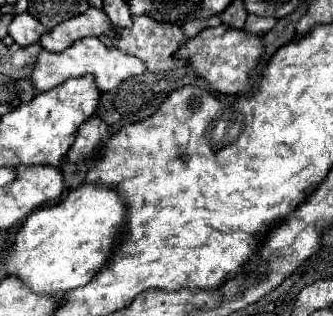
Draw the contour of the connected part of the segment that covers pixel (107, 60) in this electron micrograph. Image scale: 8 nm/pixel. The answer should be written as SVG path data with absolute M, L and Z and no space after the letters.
M82 38L76 44L72 44L68 50L58 52L58 54L42 50L38 56L38 62L30 74L30 80L38 92L46 92L46 90L52 90L54 86L60 86L68 78L92 74L96 78L96 86L102 92L108 92L108 90L114 90L126 78L138 76L142 72L146 72L146 64L142 64L142 60L138 60L136 56L120 52L118 48L110 48L110 46L102 44L100 38Z

